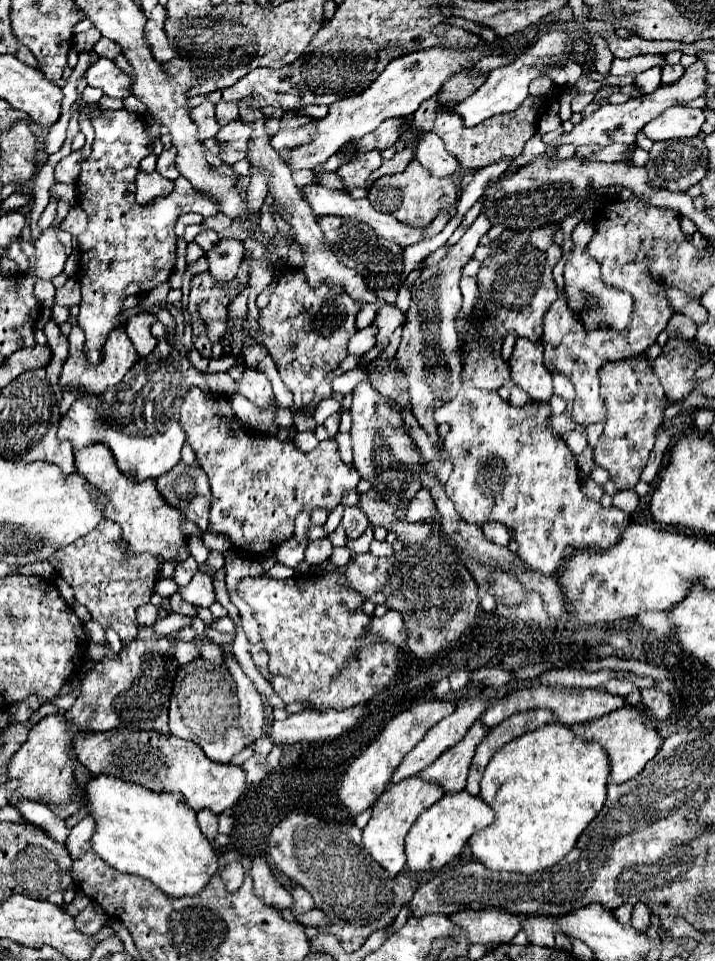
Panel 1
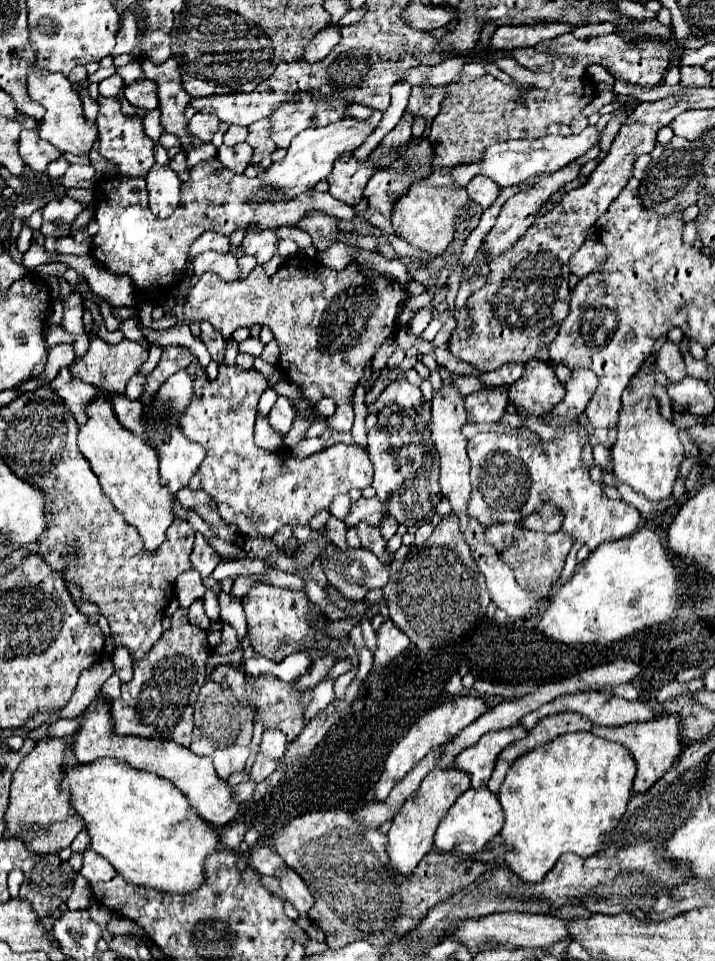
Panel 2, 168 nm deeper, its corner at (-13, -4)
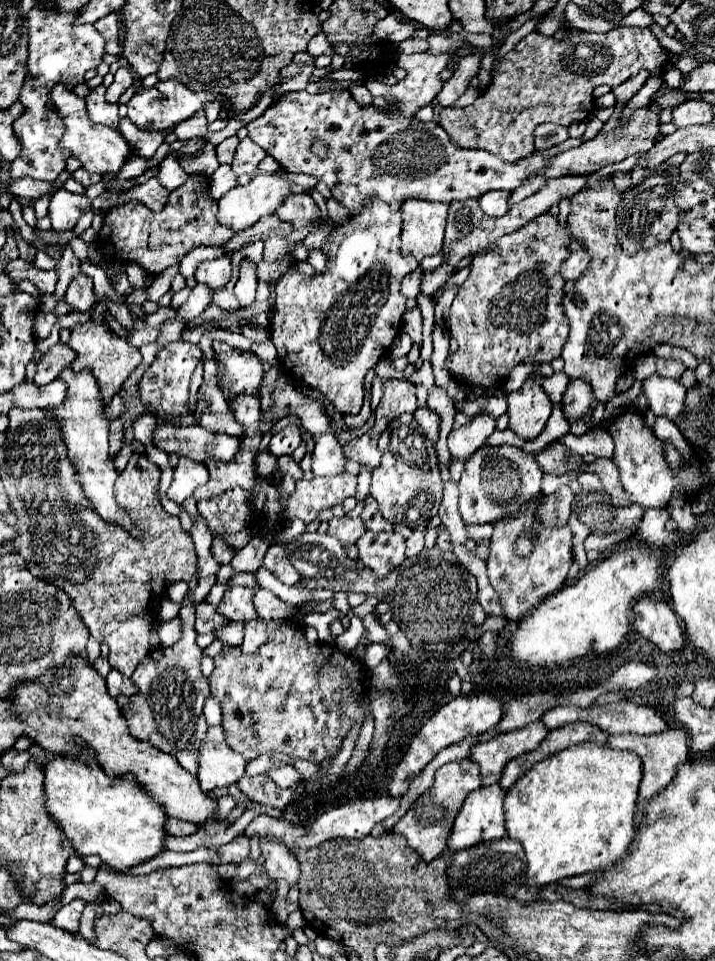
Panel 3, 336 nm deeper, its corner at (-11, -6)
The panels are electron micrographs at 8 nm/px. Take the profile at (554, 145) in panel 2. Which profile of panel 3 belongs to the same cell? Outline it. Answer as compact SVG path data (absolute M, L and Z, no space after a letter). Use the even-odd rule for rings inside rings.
M341 89L315 95L295 91L281 95L257 121L247 125L247 131L289 173L309 173L317 181L323 181L331 189L333 199L349 209L349 215L357 215L365 197L371 195L401 205L405 197L451 203L479 197L491 189L513 191L553 161L553 155L549 157L539 151L517 163L505 163L489 151L459 149L451 145L439 123L405 121L403 117L391 117L387 109L389 105L383 109L373 105L359 107L351 93ZM313 137L321 137L329 145L325 161L309 157L309 141Z

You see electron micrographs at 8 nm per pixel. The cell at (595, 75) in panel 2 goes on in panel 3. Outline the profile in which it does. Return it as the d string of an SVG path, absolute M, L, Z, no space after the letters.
M641 71L637 77L633 77L633 79L625 81L625 83L621 83L621 85L613 87L613 93L615 93L615 97L617 97L617 103L613 105L613 109L621 109L621 107L643 87L647 75L649 75L647 71Z

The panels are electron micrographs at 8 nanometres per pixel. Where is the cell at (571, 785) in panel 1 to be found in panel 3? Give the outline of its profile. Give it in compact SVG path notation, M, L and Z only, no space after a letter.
M597 743L571 745L533 765L505 795L507 835L519 841L527 855L527 885L541 887L571 875L615 865L635 835L633 813L641 781L641 759L631 751L615 751Z

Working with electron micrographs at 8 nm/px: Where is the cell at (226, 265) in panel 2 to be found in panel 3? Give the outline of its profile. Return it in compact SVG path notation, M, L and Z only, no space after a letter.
M219 257L215 261L205 261L205 265L201 265L201 269L197 269L195 279L197 283L205 283L211 289L221 289L229 283L231 277L231 261L229 257Z

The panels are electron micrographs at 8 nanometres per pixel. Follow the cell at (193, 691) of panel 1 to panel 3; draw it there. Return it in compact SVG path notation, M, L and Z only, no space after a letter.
M215 725L207 729L207 737L199 747L197 779L205 791L213 791L223 785L231 785L245 775L247 759L237 755L223 737L223 727Z

